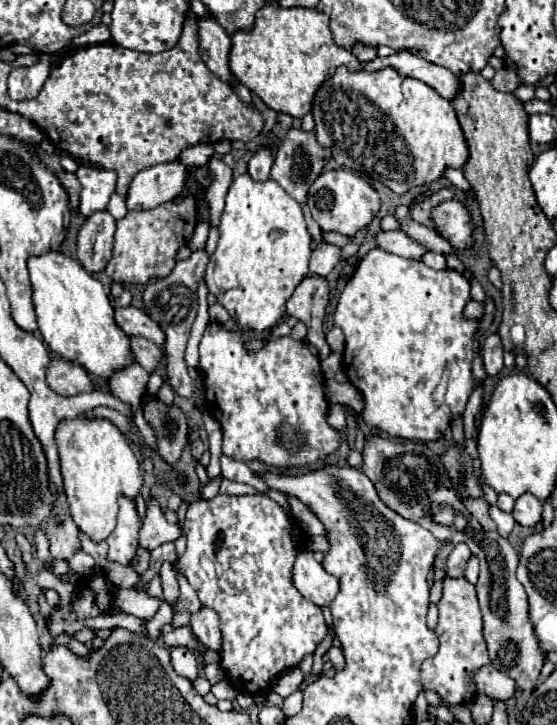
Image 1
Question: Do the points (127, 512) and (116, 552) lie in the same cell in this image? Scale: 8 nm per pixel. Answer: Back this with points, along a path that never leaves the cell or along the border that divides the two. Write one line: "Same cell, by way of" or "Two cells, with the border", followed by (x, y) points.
Same cell, by way of (113, 551)

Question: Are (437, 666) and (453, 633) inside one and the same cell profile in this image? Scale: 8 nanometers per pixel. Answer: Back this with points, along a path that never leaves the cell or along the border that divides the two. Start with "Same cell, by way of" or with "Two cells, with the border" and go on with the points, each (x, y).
Same cell, by way of (441, 666)

